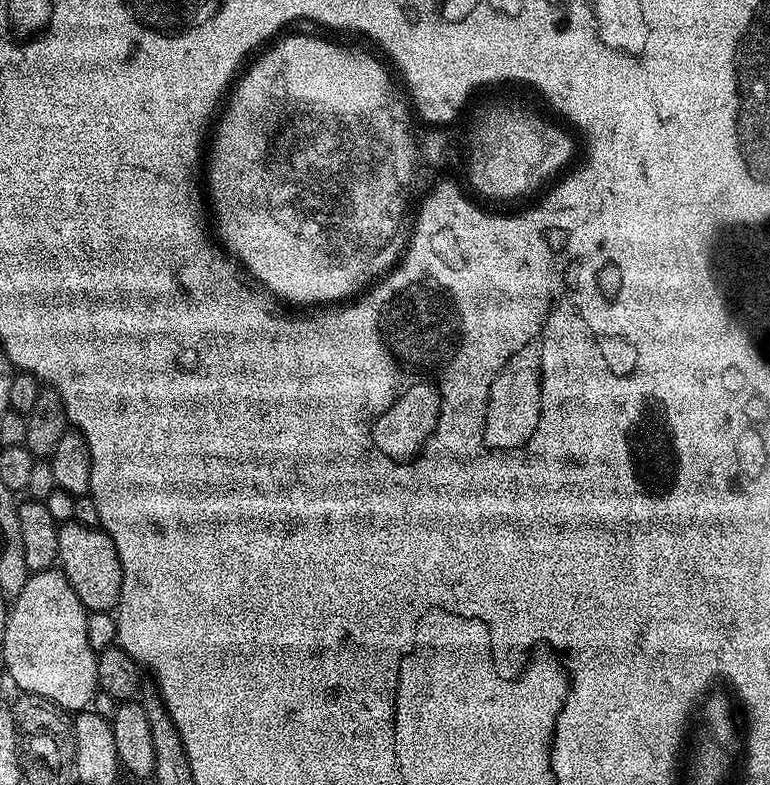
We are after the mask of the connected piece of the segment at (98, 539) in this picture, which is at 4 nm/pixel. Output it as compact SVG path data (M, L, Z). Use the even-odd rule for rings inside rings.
M75 522L61 523L58 534L58 567L74 586L74 594L89 612L112 612L122 594L122 562L108 533Z

